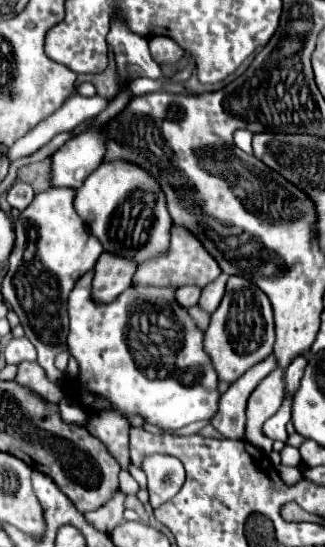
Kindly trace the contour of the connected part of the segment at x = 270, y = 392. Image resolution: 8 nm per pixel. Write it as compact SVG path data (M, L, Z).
M274 369L268 377L264 377L252 391L246 407L246 441L266 453L272 451L272 441L262 435L262 423L270 419L284 401L282 371L284 369Z

